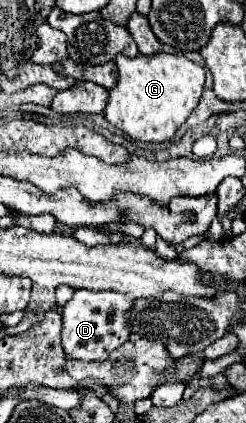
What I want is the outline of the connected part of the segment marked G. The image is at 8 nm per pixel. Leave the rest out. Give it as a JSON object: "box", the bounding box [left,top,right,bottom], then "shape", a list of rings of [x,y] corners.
{"box":[105,53,205,143],"shape":[[[157,53],[153,57],[137,55],[135,59],[119,55],[117,67],[119,81],[109,91],[105,119],[135,141],[159,143],[171,139],[201,99],[205,83],[203,67],[185,59],[183,55],[169,53]]]}

